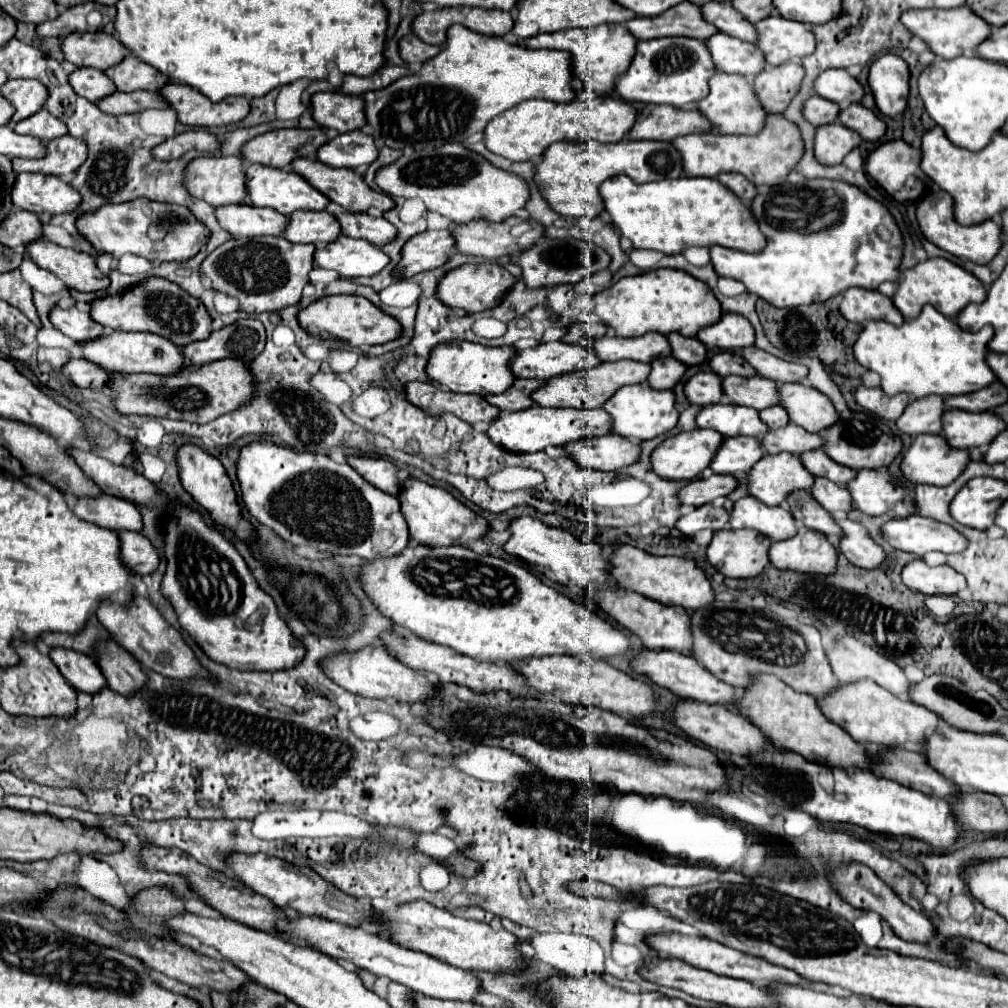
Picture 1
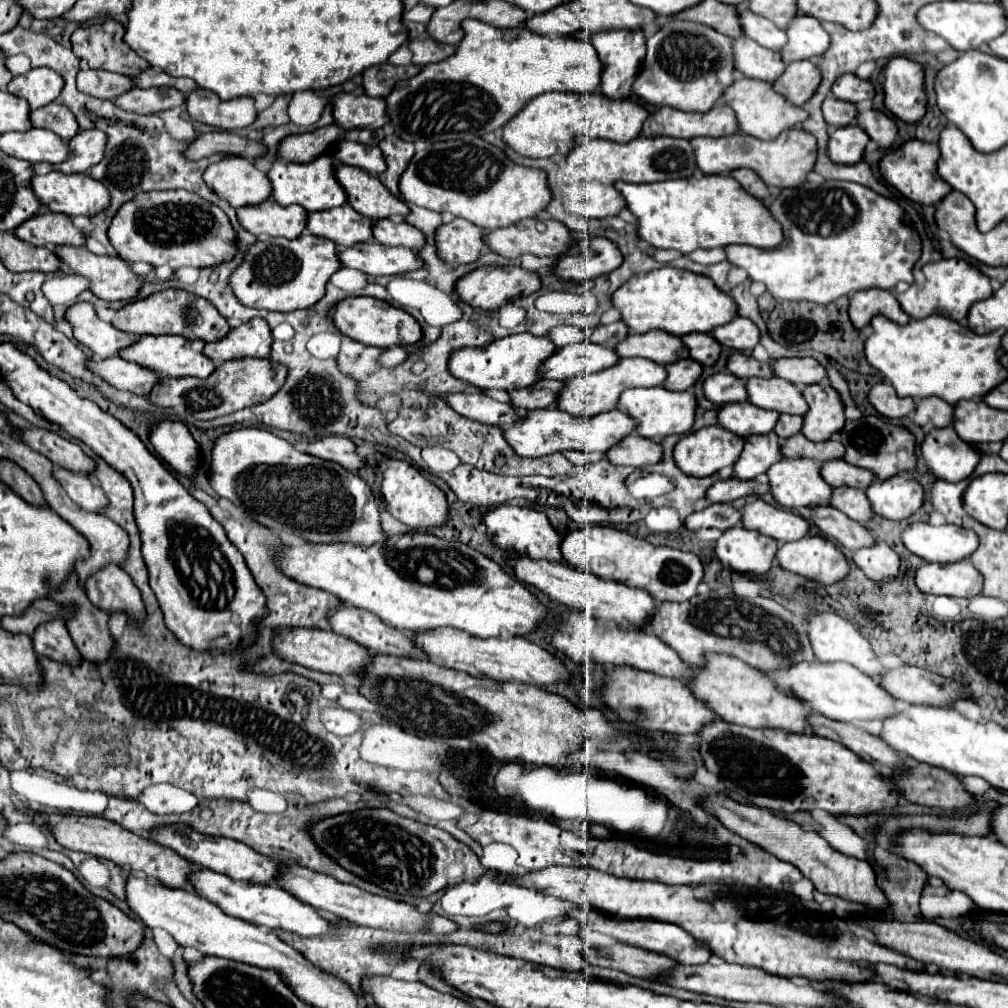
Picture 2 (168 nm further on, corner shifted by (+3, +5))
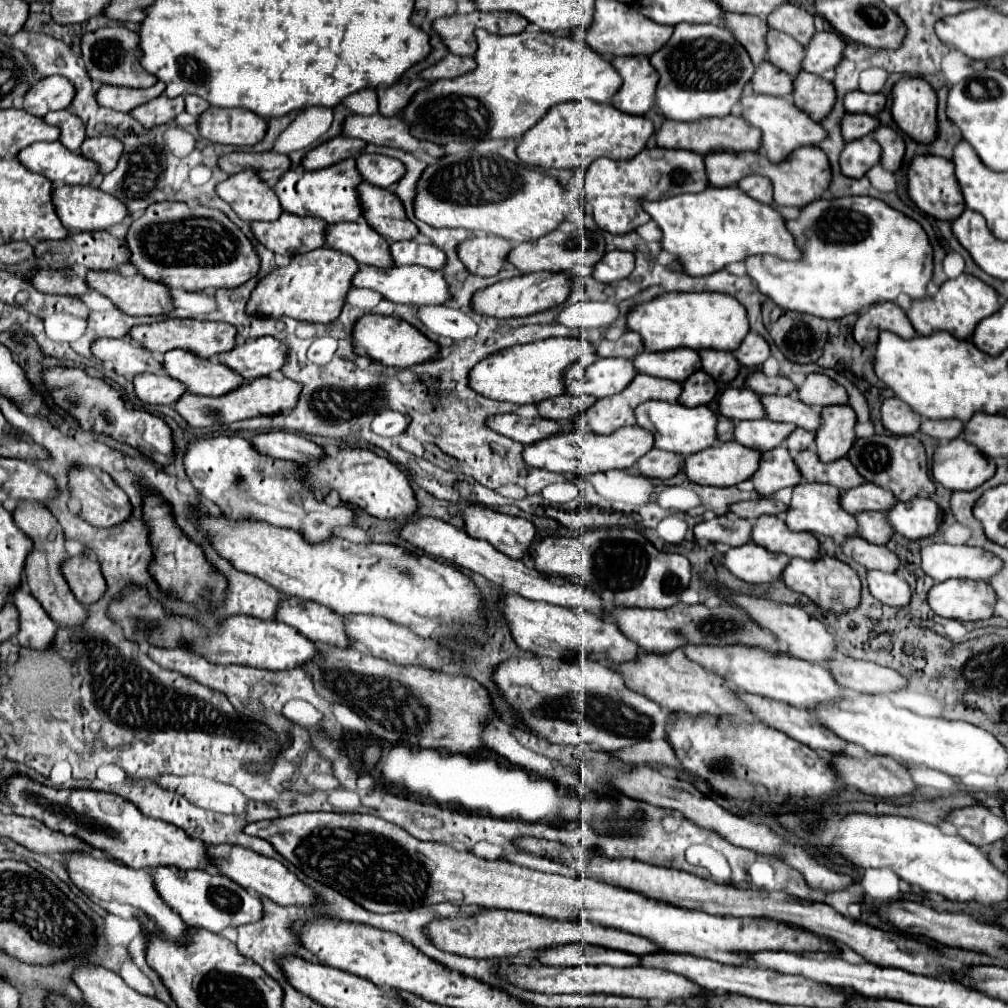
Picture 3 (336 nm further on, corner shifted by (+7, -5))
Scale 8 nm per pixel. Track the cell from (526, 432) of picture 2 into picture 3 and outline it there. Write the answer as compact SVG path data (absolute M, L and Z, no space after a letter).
M637 425L621 427L611 435L597 435L593 431L561 431L557 435L549 435L537 443L527 445L523 449L523 461L529 467L547 469L555 473L575 473L585 477L607 469L627 469L651 447L653 447L653 435L649 435L649 431Z

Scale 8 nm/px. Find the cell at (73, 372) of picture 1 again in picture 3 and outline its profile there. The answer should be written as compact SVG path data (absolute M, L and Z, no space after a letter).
M139 373L133 377L133 387L135 395L147 405L171 407L185 393L185 387L165 373Z

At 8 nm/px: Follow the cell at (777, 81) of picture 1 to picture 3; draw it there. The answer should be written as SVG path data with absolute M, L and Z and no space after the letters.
M799 71L793 79L793 103L801 111L805 111L811 119L821 121L829 107L833 107L835 91L833 85L819 75Z

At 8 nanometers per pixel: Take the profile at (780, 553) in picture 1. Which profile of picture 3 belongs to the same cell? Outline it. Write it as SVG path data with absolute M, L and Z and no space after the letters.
M819 557L819 559L791 559L783 569L781 579L785 585L797 593L807 595L813 603L817 603L825 611L845 611L855 609L861 595L861 581L857 573L843 561L833 557Z

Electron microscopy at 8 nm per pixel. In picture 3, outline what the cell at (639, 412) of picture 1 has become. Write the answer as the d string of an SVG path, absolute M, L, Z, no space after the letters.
M645 401L635 409L637 425L647 429L655 437L655 447L671 453L691 455L715 443L715 423L717 417L705 405L685 407L677 401Z

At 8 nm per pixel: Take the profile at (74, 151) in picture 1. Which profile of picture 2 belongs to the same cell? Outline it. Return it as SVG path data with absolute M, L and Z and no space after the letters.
M91 129L91 131L79 131L69 141L69 159L61 165L53 165L53 169L59 169L63 173L83 173L97 165L103 159L105 153L105 133Z

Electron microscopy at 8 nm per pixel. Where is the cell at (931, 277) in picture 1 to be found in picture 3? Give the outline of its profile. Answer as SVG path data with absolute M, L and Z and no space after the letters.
M961 273L955 279L947 279L939 287L937 295L915 299L911 303L911 309L905 313L919 335L929 335L933 331L949 331L957 339L967 339L967 337L971 337L975 323L993 315L993 311L997 307L999 307L999 297L993 287L985 285L981 279L977 279L973 275Z

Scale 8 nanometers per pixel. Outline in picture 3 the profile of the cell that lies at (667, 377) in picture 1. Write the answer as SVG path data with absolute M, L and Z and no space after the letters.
M695 371L693 375L689 375L689 379L685 379L681 383L681 387L683 387L683 391L677 401L685 407L707 405L717 393L715 381L705 371Z

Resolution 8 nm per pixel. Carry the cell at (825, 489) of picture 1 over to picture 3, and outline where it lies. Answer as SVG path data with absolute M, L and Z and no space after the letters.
M861 511L853 515L859 525L859 537L867 539L869 543L875 545L885 545L889 537L893 535L893 527L885 523L885 515L877 511Z

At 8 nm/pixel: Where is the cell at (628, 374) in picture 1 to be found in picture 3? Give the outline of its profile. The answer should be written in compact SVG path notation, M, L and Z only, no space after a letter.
M637 373L633 377L633 381L621 391L621 393L615 393L611 397L601 397L597 399L589 409L585 409L577 419L575 419L575 425L577 429L583 429L583 425L587 429L591 429L593 433L613 433L613 429L619 429L619 427L625 427L625 425L633 425L635 419L633 419L633 411L639 403L643 401L649 401L649 399L661 399L661 401L677 401L677 395L681 395L681 383L673 383L669 379L659 379L659 377L651 377L651 375L643 375L643 373Z

